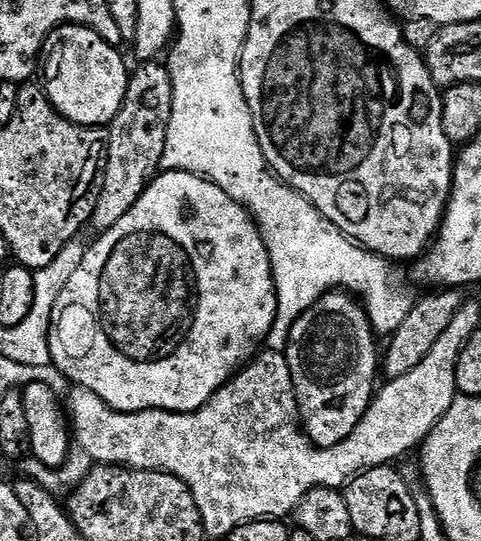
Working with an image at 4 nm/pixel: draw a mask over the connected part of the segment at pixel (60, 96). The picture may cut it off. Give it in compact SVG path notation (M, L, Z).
M66 23L48 34L42 48L42 86L48 100L56 106L59 115L65 115L72 123L80 123L84 127L104 127L111 124L112 118L122 109L122 101L128 88L129 64L124 64L121 52L111 47L94 29L84 27L81 23Z

